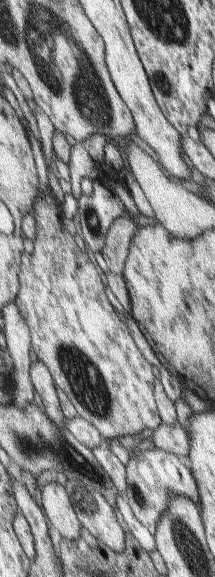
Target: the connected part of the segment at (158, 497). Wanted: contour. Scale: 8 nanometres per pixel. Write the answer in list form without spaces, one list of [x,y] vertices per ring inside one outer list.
[[[155,448],[148,451],[138,452],[137,455],[133,451],[127,451],[129,463],[125,469],[125,481],[127,481],[127,503],[131,507],[134,518],[153,536],[157,521],[162,517],[162,513],[166,511],[166,503],[171,496],[185,496],[193,503],[197,504],[198,490],[197,483],[194,481],[193,471],[189,468],[187,460],[178,458],[175,454],[165,453]]]

